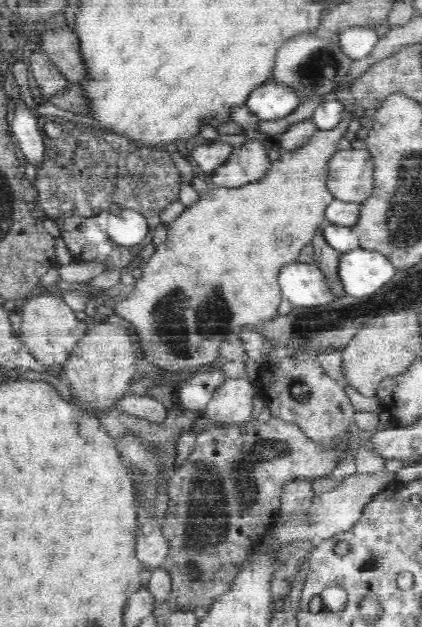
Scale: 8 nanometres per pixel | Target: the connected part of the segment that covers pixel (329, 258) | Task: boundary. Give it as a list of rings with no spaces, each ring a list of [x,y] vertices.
[[[323,225],[320,226],[311,241],[315,252],[314,264],[323,272],[327,284],[331,287],[331,292],[334,292],[335,296],[339,299],[344,296],[345,292],[339,277],[338,268],[339,260],[343,253],[332,249],[332,247],[326,243],[322,230]]]

